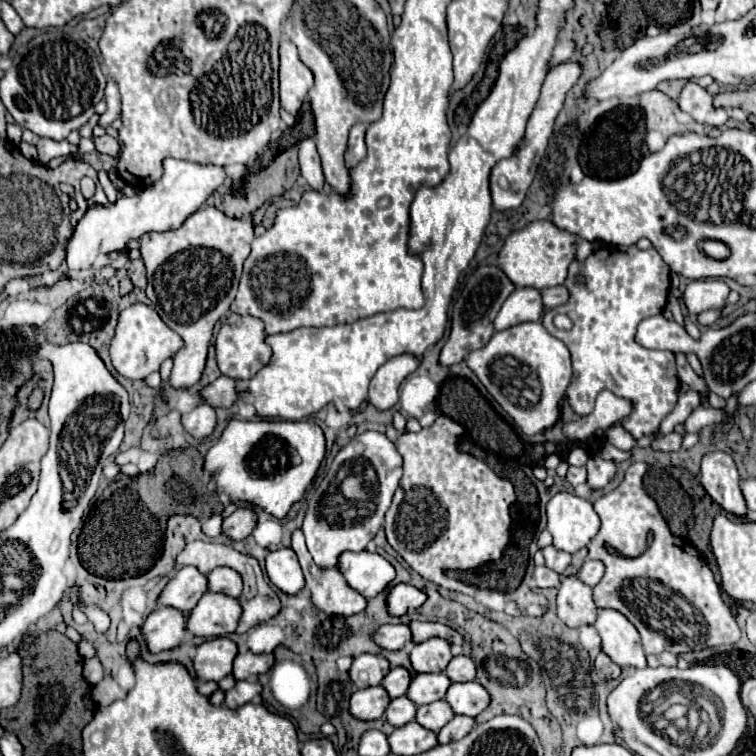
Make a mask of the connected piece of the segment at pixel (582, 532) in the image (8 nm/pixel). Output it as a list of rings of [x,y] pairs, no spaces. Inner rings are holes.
[[[558,492],[546,506],[548,532],[556,550],[574,554],[586,548],[600,528],[600,518],[594,506],[576,494]]]

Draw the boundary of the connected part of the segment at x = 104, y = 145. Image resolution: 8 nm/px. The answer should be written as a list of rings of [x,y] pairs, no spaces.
[[[104,134],[104,136],[96,136],[94,138],[94,146],[98,152],[102,154],[110,154],[110,156],[118,156],[120,150],[118,150],[118,140],[112,138],[110,134]]]

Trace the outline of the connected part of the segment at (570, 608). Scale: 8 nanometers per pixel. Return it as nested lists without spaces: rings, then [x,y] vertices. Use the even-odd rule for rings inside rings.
[[[562,576],[556,604],[558,604],[556,608],[558,618],[570,628],[594,624],[596,620],[598,608],[592,600],[592,588],[582,584],[576,576],[568,576],[568,578]]]

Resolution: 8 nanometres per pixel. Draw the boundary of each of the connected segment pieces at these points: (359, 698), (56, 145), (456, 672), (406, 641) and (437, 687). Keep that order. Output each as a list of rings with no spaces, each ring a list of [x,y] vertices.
[[[372,686],[372,688],[362,688],[356,690],[350,696],[350,714],[358,720],[378,720],[384,716],[386,704],[390,704],[390,698],[386,696],[386,690],[382,686]]]
[[[40,138],[38,144],[36,144],[36,150],[38,150],[38,162],[44,164],[44,166],[54,156],[79,156],[77,145],[68,144],[68,142],[54,142],[54,140],[48,140],[48,138]]]
[[[454,656],[450,660],[450,664],[446,666],[444,674],[452,680],[452,682],[470,682],[476,678],[476,668],[474,668],[474,660],[470,660],[470,656]]]
[[[384,624],[372,634],[372,638],[384,650],[402,650],[412,644],[410,628],[406,624],[398,624],[398,626]]]
[[[438,672],[438,674],[416,674],[410,682],[406,696],[416,706],[422,706],[422,704],[442,700],[446,696],[448,686],[450,686],[450,680],[442,672]]]

